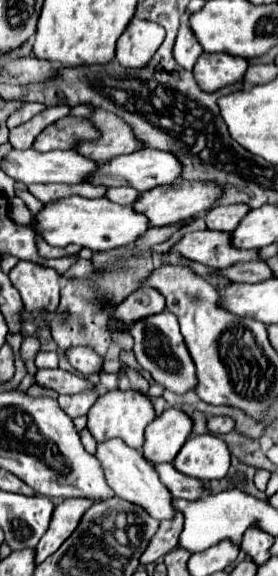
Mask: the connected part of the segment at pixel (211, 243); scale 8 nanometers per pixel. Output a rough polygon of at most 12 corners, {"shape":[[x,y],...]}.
{"shape":[[185,234],[171,252],[211,268],[257,260],[255,250],[231,246],[231,234]]}

